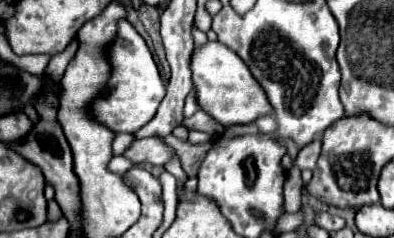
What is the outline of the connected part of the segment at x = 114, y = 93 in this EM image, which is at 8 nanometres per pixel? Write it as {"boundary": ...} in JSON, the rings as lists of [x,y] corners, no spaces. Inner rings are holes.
{"boundary":[[[127,20],[117,22],[117,38],[109,46],[109,64],[111,74],[107,82],[107,94],[93,100],[91,114],[97,122],[109,126],[109,130],[113,132],[135,134],[155,116],[165,96],[165,86],[145,40],[135,32],[135,28]]]}

